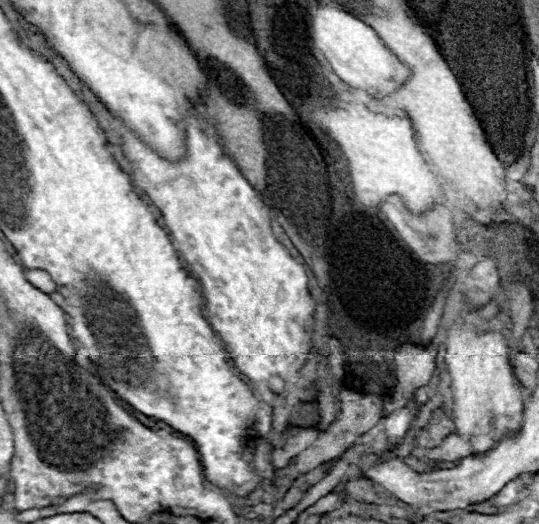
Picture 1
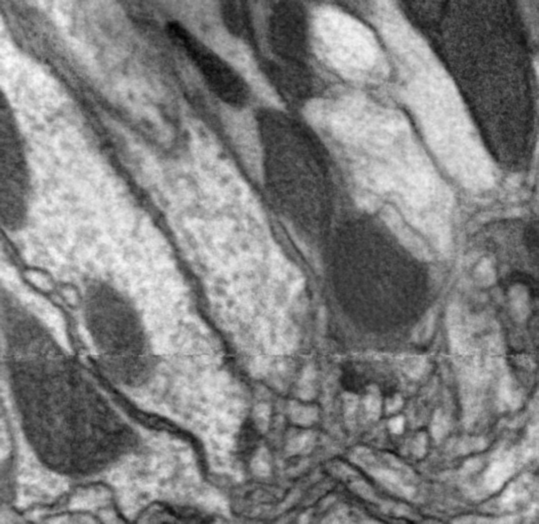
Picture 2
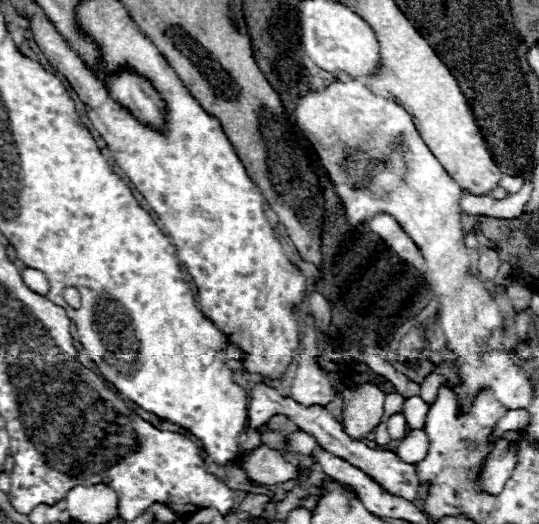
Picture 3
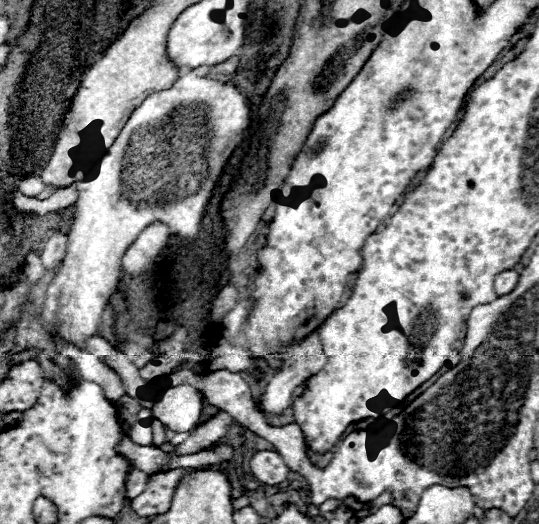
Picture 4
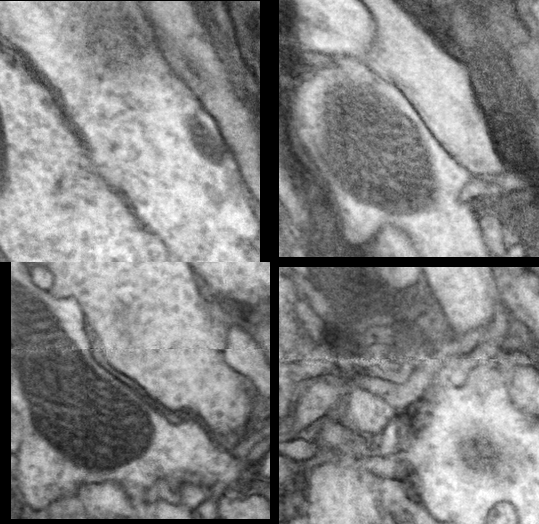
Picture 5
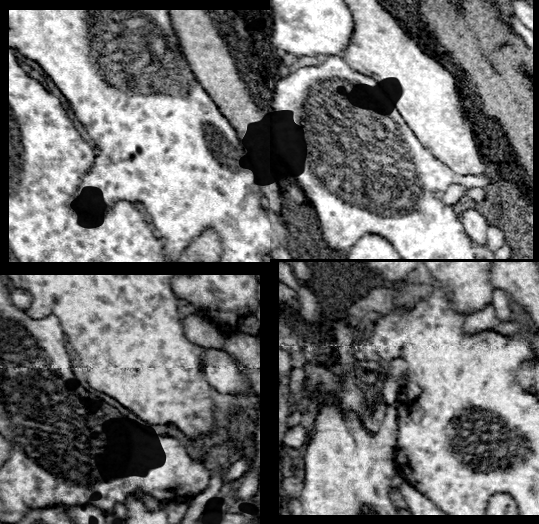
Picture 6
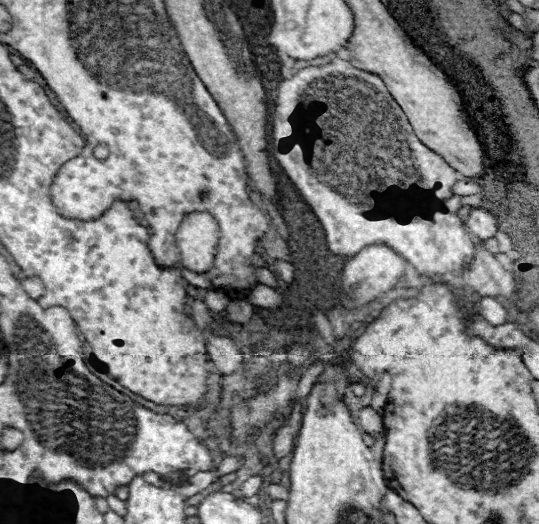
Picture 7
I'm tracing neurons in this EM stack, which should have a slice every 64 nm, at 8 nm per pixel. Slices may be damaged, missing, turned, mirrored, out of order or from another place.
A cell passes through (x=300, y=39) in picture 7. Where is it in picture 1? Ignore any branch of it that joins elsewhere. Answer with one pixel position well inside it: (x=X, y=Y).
(x=360, y=58)

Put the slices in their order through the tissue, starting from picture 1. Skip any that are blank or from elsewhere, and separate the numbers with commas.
1, 2, 3, 4, 5, 6, 7

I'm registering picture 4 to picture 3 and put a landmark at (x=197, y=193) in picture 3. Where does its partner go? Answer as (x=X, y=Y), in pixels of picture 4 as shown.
(x=341, y=193)

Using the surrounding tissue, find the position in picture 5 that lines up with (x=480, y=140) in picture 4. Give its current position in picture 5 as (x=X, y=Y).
(x=48, y=140)

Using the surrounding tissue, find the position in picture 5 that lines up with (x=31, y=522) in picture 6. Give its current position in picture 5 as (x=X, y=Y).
(x=52, y=503)

